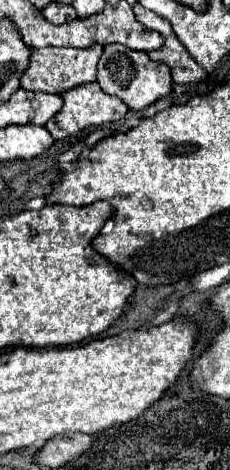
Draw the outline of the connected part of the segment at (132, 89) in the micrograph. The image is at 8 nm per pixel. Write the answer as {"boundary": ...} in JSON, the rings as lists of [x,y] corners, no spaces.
{"boundary":[[[115,43],[103,49],[97,69],[97,83],[101,85],[103,93],[119,97],[129,109],[145,109],[157,99],[169,95],[173,87],[169,67],[153,63],[145,51],[133,51],[129,47],[121,47]]]}

